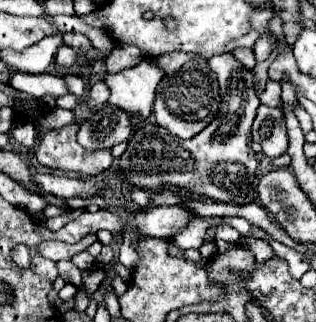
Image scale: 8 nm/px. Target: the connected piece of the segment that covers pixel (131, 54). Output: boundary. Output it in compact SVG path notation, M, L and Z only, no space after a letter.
M120 44L112 50L110 56L104 58L104 74L114 74L114 72L122 72L126 68L134 68L142 62L142 52L134 46L126 46Z

